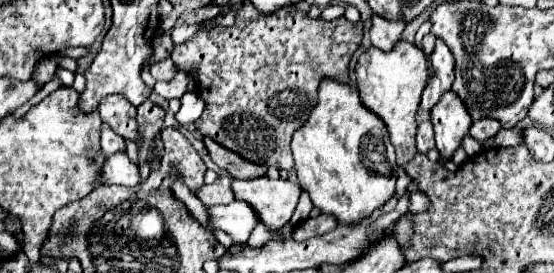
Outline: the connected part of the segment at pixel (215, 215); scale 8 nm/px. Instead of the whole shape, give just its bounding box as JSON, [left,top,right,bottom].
[208,200,260,242]

